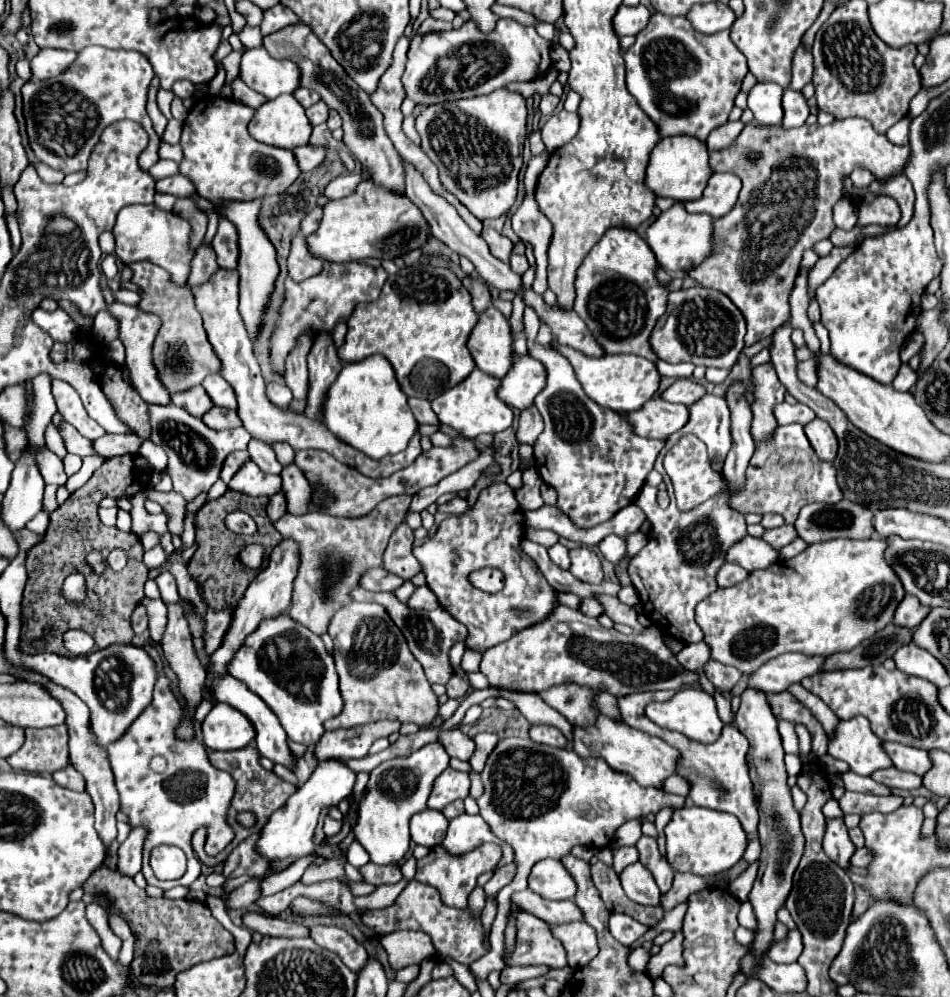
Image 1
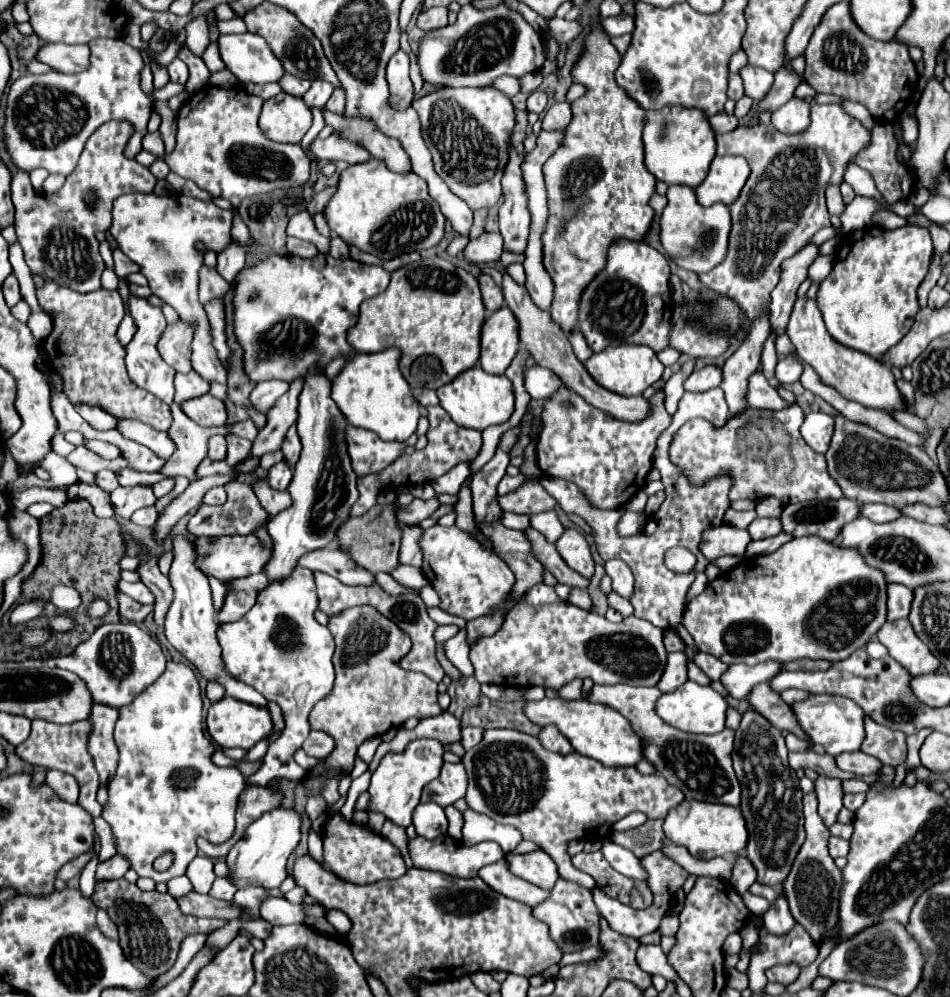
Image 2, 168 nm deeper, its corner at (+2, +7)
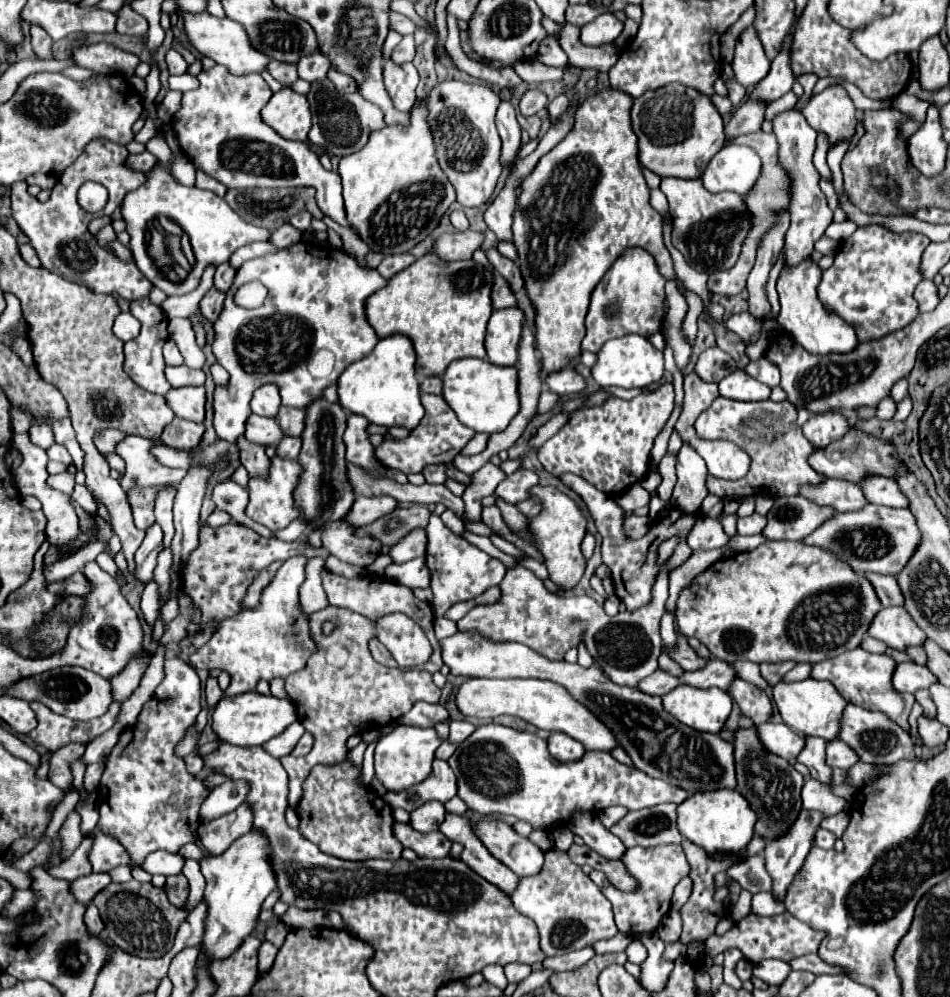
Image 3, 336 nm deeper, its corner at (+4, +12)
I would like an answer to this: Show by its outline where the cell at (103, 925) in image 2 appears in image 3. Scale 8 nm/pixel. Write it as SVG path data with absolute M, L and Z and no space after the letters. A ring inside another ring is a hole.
M88 904L86 924L88 924L88 928L90 928L92 932L96 932L96 934L100 934L100 932L104 930L104 924L102 924L102 920L100 920L100 916L98 916L98 908L94 908L94 904Z

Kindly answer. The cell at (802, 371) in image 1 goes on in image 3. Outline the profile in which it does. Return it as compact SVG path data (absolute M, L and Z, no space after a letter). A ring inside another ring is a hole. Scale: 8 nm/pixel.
M764 356L758 358L758 360L754 360L754 362L750 362L744 370L746 370L750 376L754 376L756 380L768 384L770 388L778 386L778 382L780 382L780 370L778 370L778 366L772 364L772 362L770 362L768 358L764 358Z

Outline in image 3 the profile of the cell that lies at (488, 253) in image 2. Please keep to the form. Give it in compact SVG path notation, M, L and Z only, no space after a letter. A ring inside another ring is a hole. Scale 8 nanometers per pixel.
M476 230L456 232L456 234L442 234L436 240L436 254L442 260L470 260L472 254L482 248L484 234Z

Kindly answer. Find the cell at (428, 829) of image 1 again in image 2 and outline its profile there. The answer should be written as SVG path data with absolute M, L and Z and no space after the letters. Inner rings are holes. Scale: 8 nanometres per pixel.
M420 803L414 809L414 819L412 819L416 833L424 839L436 839L446 833L448 821L444 815L444 809L436 803Z

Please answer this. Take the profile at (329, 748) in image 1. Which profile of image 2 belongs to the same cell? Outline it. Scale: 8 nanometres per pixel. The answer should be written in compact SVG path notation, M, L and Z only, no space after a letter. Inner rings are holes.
M310 731L308 739L304 741L302 749L310 755L310 757L316 757L316 759L322 759L326 757L334 747L334 739L322 731Z

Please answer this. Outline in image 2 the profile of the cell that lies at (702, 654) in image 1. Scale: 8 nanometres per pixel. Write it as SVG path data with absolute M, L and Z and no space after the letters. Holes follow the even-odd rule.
M668 653L668 663L664 667L662 679L658 681L658 689L662 693L670 693L688 681L686 675L686 653Z

